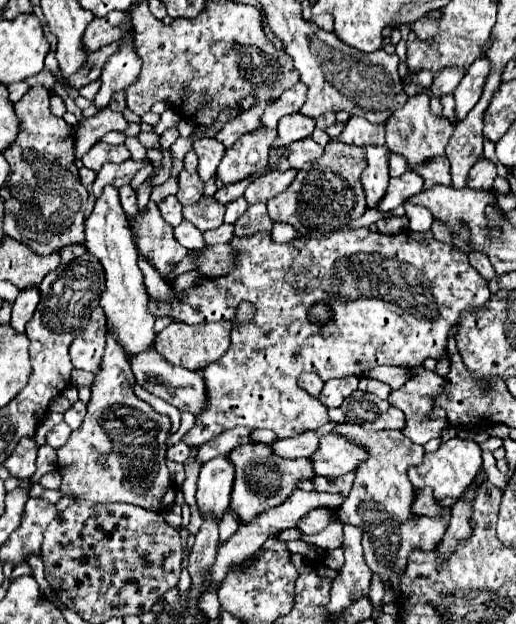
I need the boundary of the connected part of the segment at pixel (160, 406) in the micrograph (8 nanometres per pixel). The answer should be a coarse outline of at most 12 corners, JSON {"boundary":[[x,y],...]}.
{"boundary":[[133,385],[140,399],[150,404],[156,412],[171,419],[173,431],[179,427],[179,413],[173,405],[155,397],[145,389]]}

